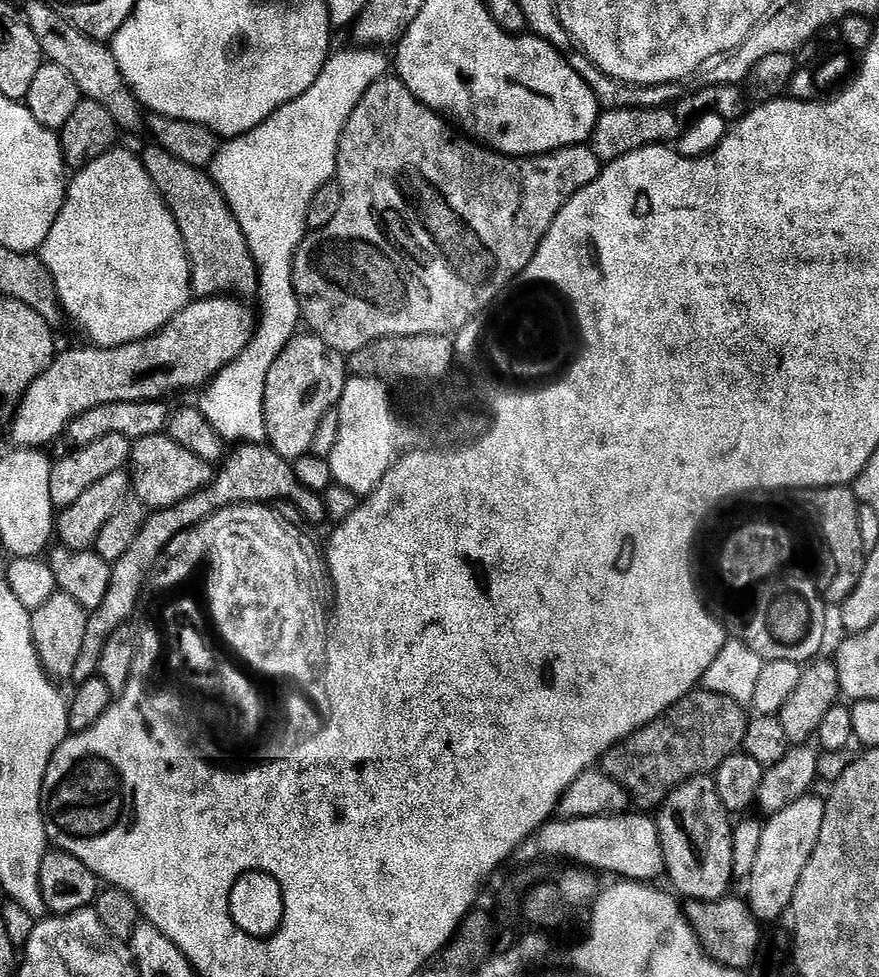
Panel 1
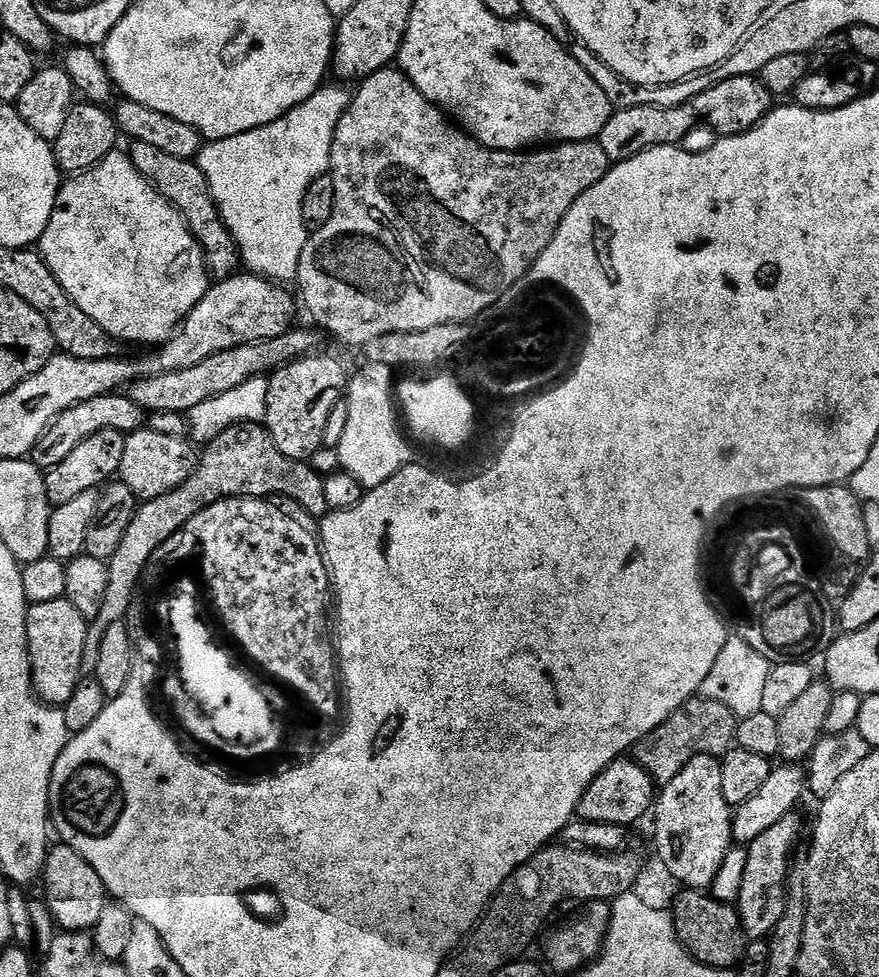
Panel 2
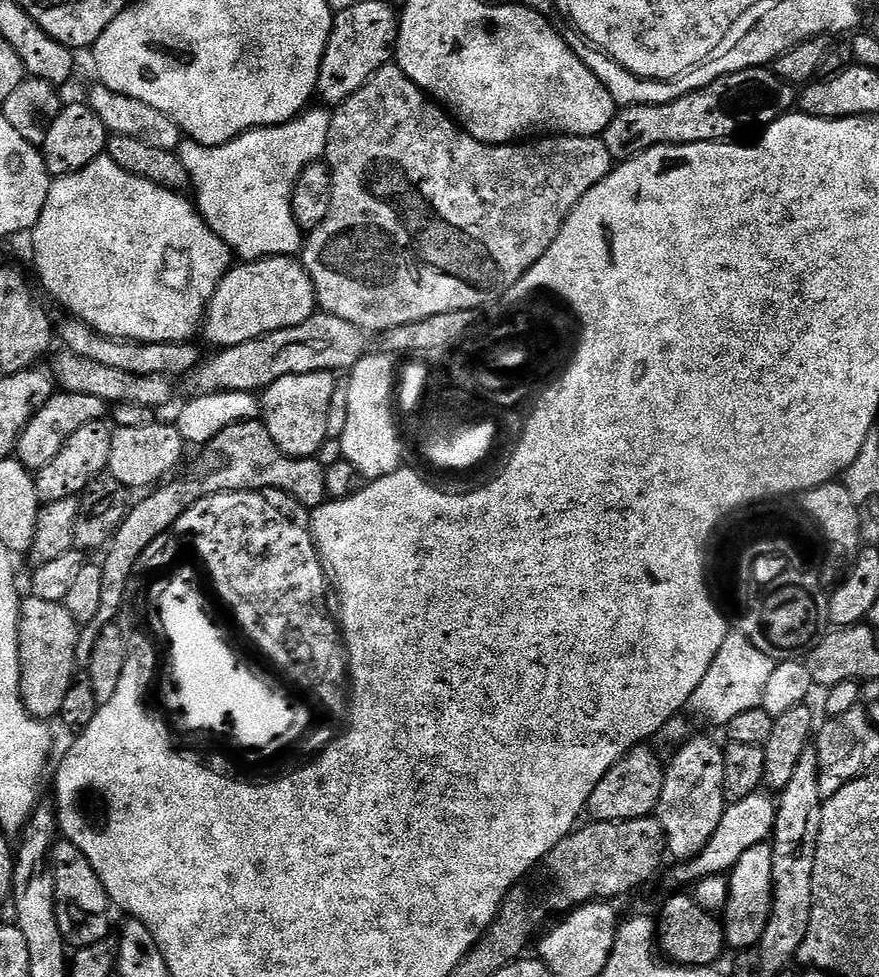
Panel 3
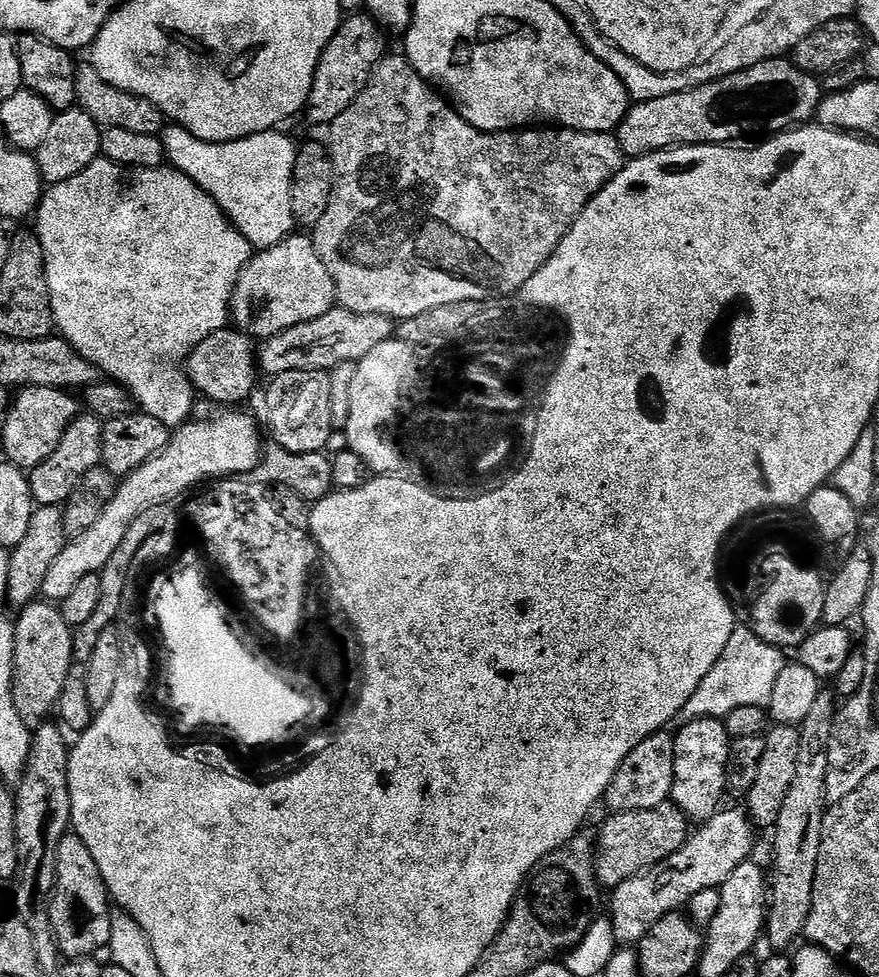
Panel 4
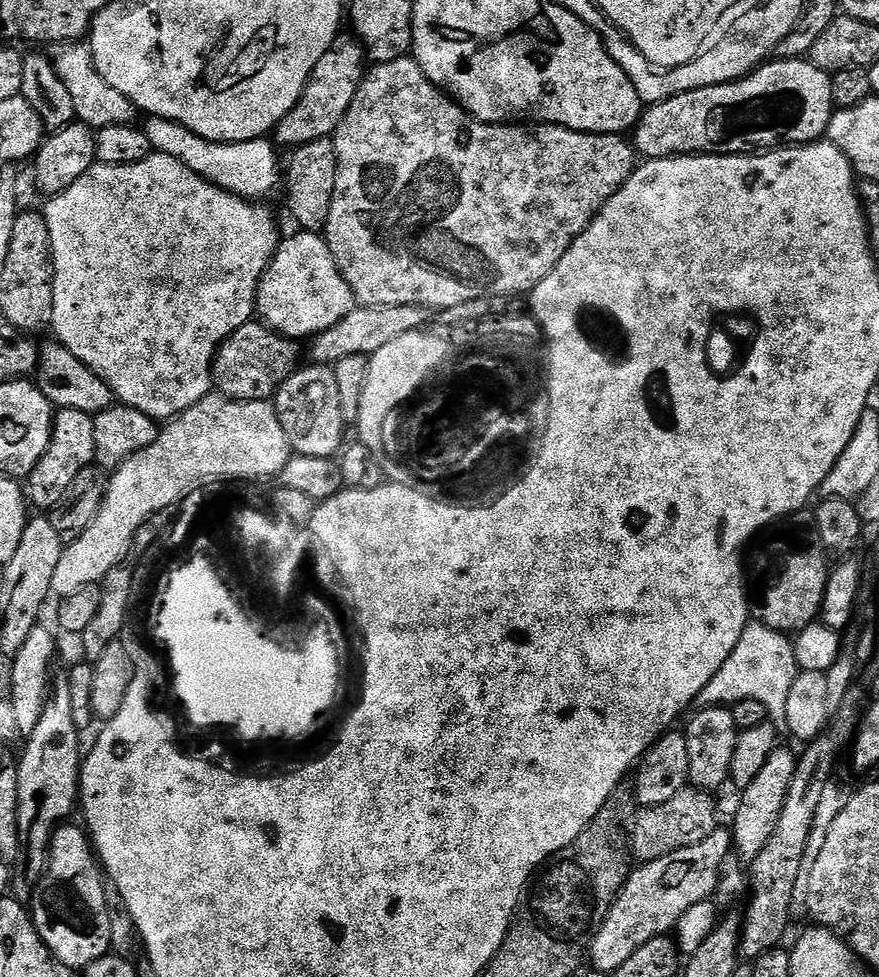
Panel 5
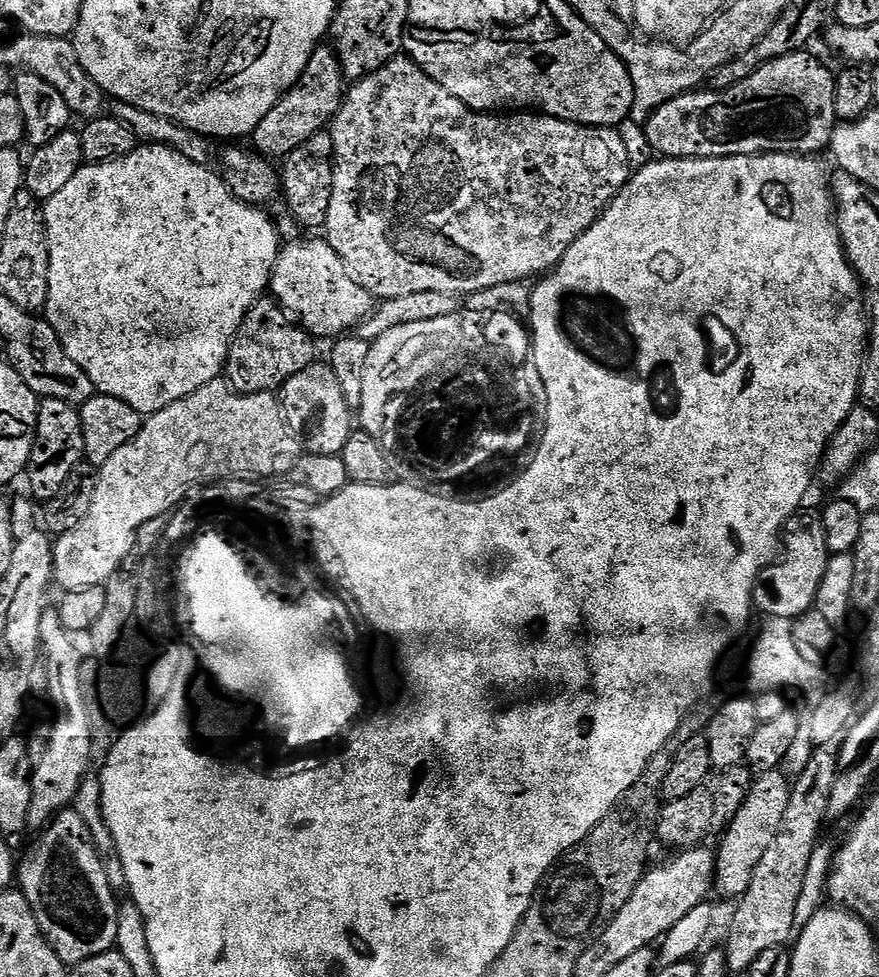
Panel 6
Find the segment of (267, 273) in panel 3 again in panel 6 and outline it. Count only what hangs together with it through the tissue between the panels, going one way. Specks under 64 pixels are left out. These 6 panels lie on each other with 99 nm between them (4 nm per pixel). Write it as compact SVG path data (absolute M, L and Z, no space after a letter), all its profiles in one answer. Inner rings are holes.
M324 238L285 243L272 268L270 292L289 317L316 338L339 338L351 333L357 324L370 315L374 307L374 297L362 290L358 282L354 282L342 258L338 258L336 251Z

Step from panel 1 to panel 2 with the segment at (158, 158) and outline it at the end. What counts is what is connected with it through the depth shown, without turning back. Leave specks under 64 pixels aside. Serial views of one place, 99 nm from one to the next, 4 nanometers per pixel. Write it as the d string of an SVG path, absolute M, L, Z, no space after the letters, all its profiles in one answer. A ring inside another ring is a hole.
M135 142L131 147L130 155L134 166L180 211L186 226L199 242L200 249L204 251L204 265L208 268L209 277L219 282L237 275L242 264L240 250L230 230L226 230L218 214L218 206L210 194L210 182L206 182L206 174L202 174L195 160L173 158L171 154L158 150L158 146L150 146L150 142Z

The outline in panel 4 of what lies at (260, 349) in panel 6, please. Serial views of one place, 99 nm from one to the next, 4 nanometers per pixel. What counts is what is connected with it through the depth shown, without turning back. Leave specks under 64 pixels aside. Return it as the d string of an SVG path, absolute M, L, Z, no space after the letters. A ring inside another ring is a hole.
M229 326L210 334L206 342L198 346L186 361L186 371L192 387L205 401L224 406L240 406L243 400L252 396L258 377L258 348L248 333ZM253 344L253 345L252 345ZM205 396L205 397L204 397ZM213 400L213 401L212 401Z

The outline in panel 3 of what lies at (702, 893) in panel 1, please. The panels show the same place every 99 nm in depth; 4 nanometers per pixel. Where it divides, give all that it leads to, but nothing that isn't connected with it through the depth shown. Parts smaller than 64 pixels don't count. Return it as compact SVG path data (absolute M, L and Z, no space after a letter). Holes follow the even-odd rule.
M698 734L686 740L680 751L665 771L656 816L663 826L669 853L672 852L679 861L686 862L697 856L717 832L728 803L724 794L724 748Z

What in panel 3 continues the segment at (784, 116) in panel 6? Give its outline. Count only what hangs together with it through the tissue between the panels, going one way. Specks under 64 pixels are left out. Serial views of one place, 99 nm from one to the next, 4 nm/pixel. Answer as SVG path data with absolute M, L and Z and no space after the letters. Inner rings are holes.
M771 67L747 68L718 78L704 88L695 88L669 104L639 104L620 108L606 126L602 139L613 161L634 160L646 150L663 144L728 142L747 128L763 129L798 104L798 92Z

